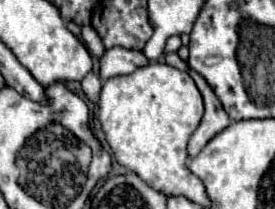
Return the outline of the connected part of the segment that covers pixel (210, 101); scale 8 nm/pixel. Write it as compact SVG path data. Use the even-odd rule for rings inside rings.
M197 75L195 83L197 83L201 95L203 95L203 101L205 101L205 115L203 115L199 127L195 129L195 133L191 135L189 145L187 145L187 151L189 151L191 159L201 153L201 149L209 143L209 139L213 139L219 131L223 131L231 123L231 119L225 113L221 101L213 93L213 89L207 85L207 81L201 75Z

